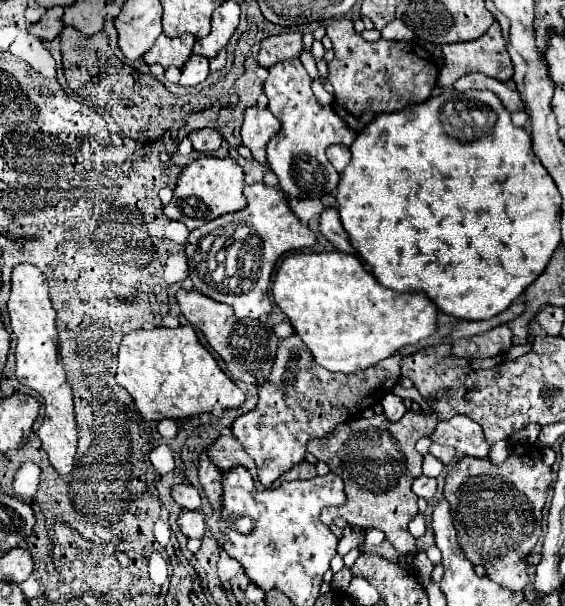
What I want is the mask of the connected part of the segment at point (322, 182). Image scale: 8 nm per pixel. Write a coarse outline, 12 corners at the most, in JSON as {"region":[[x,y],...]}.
{"region":[[298,58],[269,68],[269,110],[283,124],[267,162],[289,198],[333,194],[331,144],[351,144],[319,106]]}

